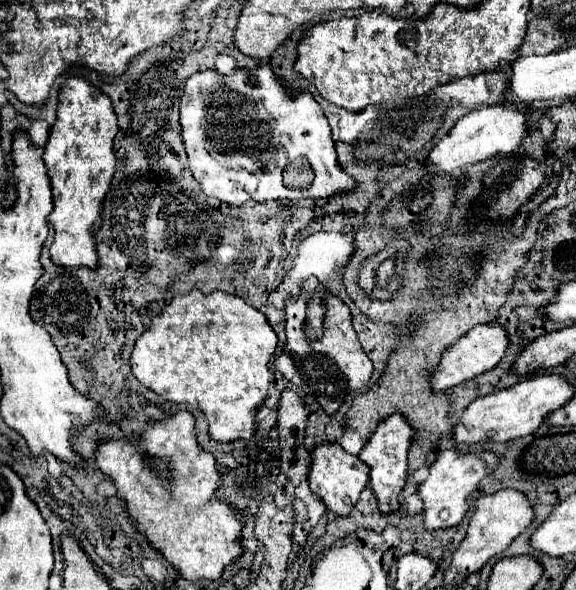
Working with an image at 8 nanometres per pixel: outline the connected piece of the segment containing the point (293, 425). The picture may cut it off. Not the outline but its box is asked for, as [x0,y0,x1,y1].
[274,389,308,507]

